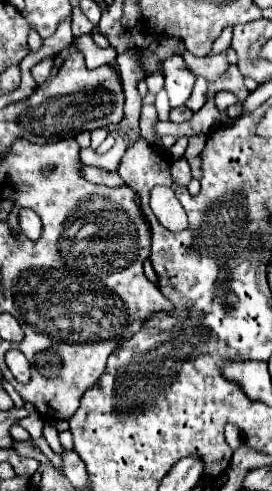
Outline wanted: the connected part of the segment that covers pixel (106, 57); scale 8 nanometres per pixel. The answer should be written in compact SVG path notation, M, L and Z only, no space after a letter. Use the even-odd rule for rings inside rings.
M82 35L80 39L76 39L76 45L78 45L78 49L84 53L84 59L86 59L88 69L96 69L96 67L106 65L116 59L116 51L114 51L112 47L98 47L98 45L92 41L90 35Z

